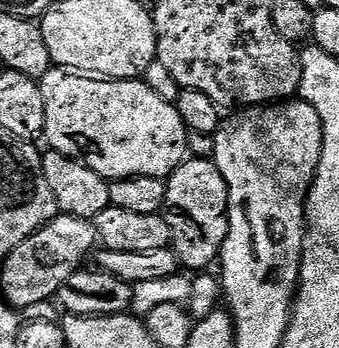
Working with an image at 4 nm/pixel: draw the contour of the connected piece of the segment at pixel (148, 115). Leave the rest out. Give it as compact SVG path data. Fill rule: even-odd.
M51 68L39 79L45 101L44 141L48 149L63 152L87 168L99 172L99 176L116 180L135 176L155 176L168 179L183 164L189 154L190 131L185 129L183 116L179 116L174 103L155 96L143 80L102 80L64 68Z

